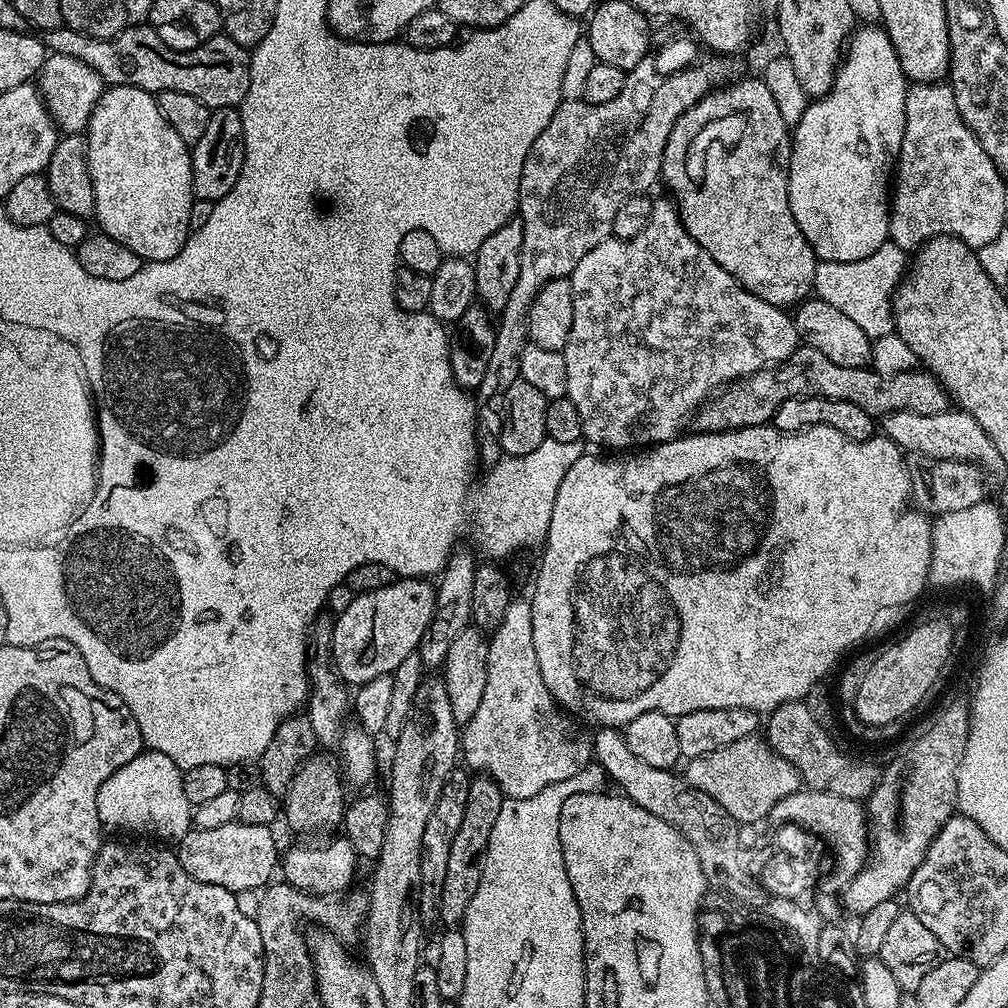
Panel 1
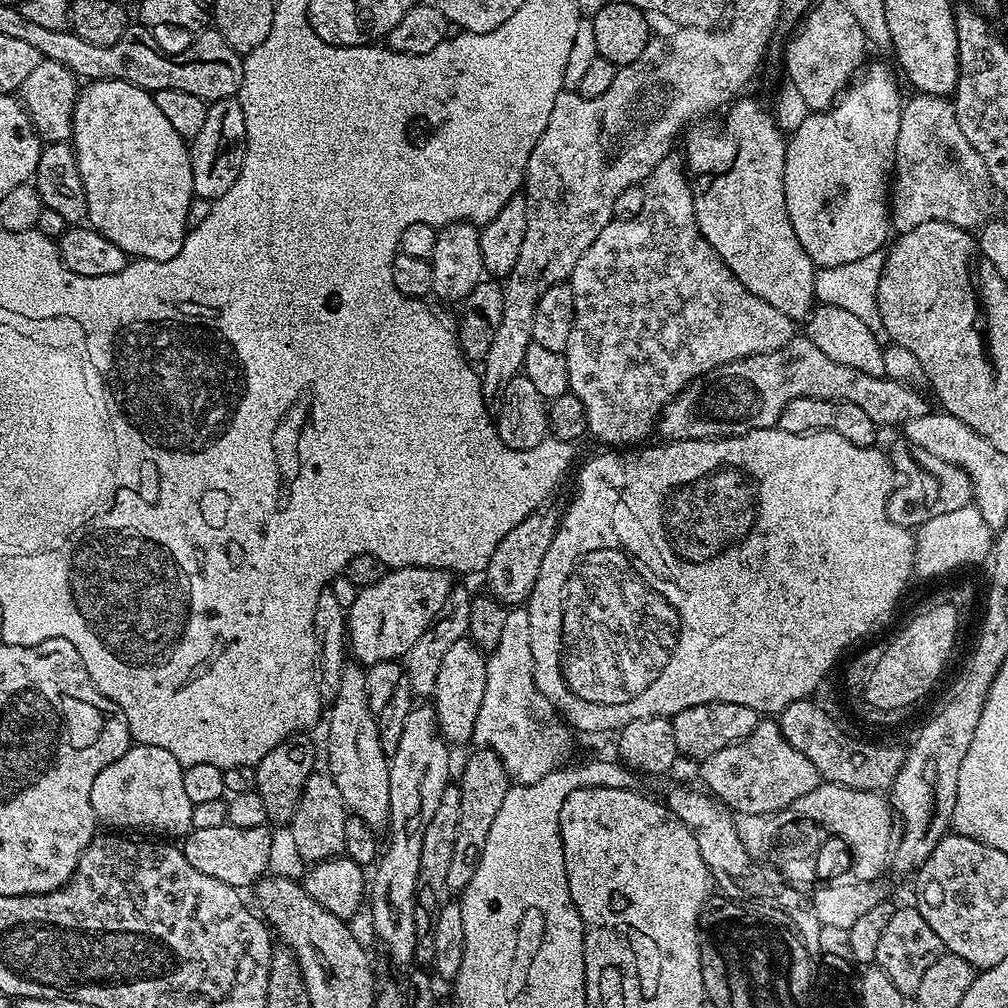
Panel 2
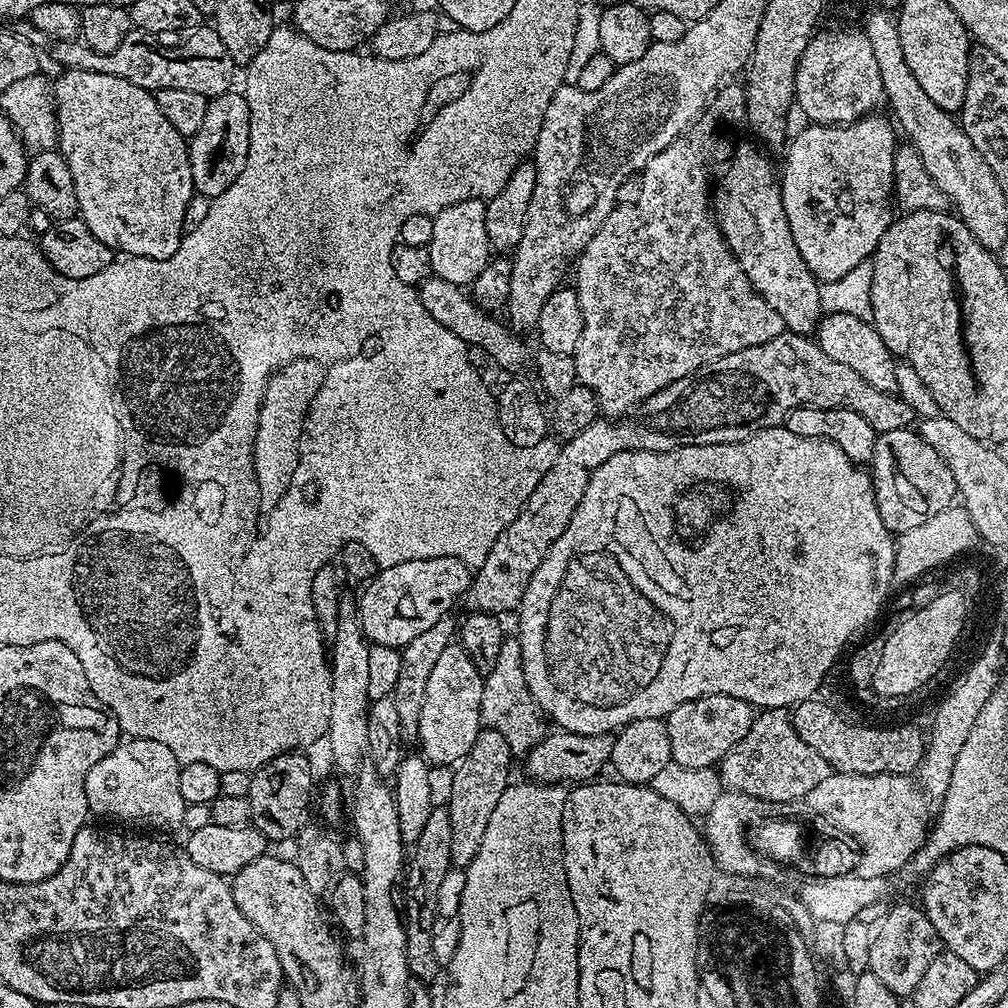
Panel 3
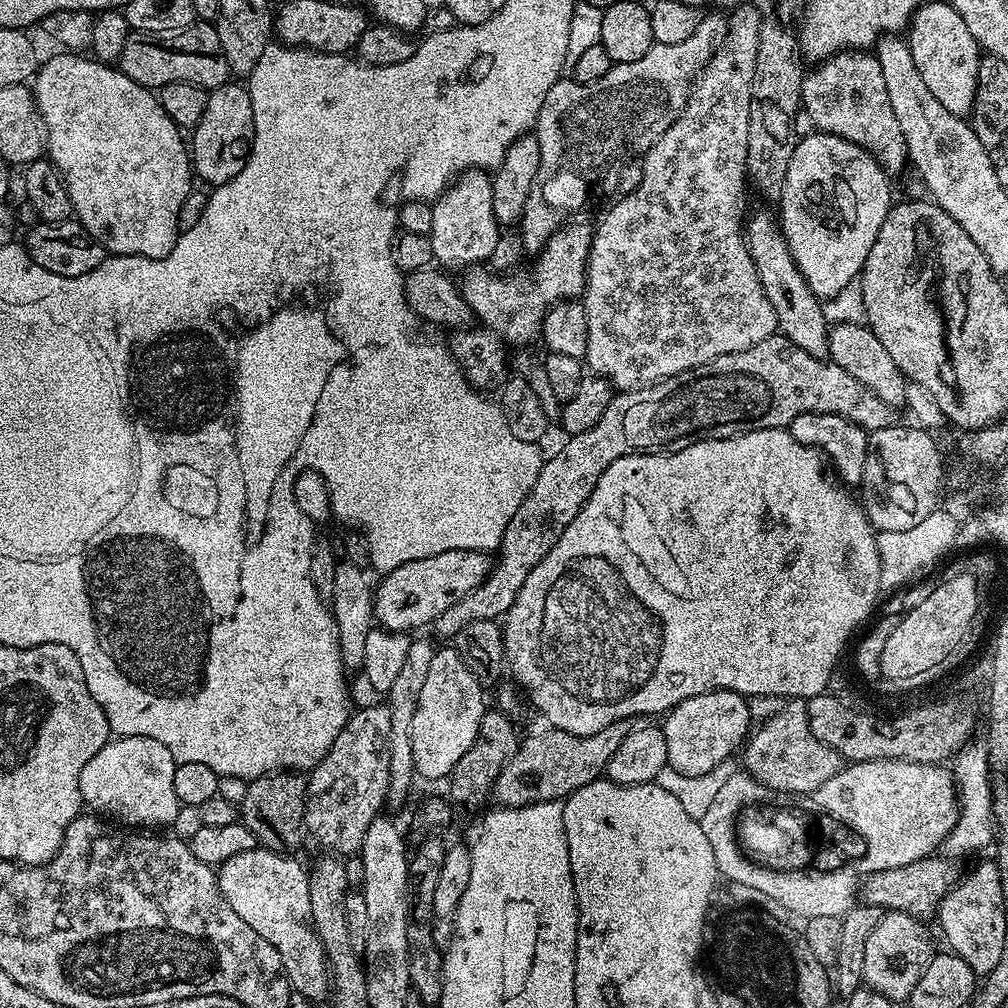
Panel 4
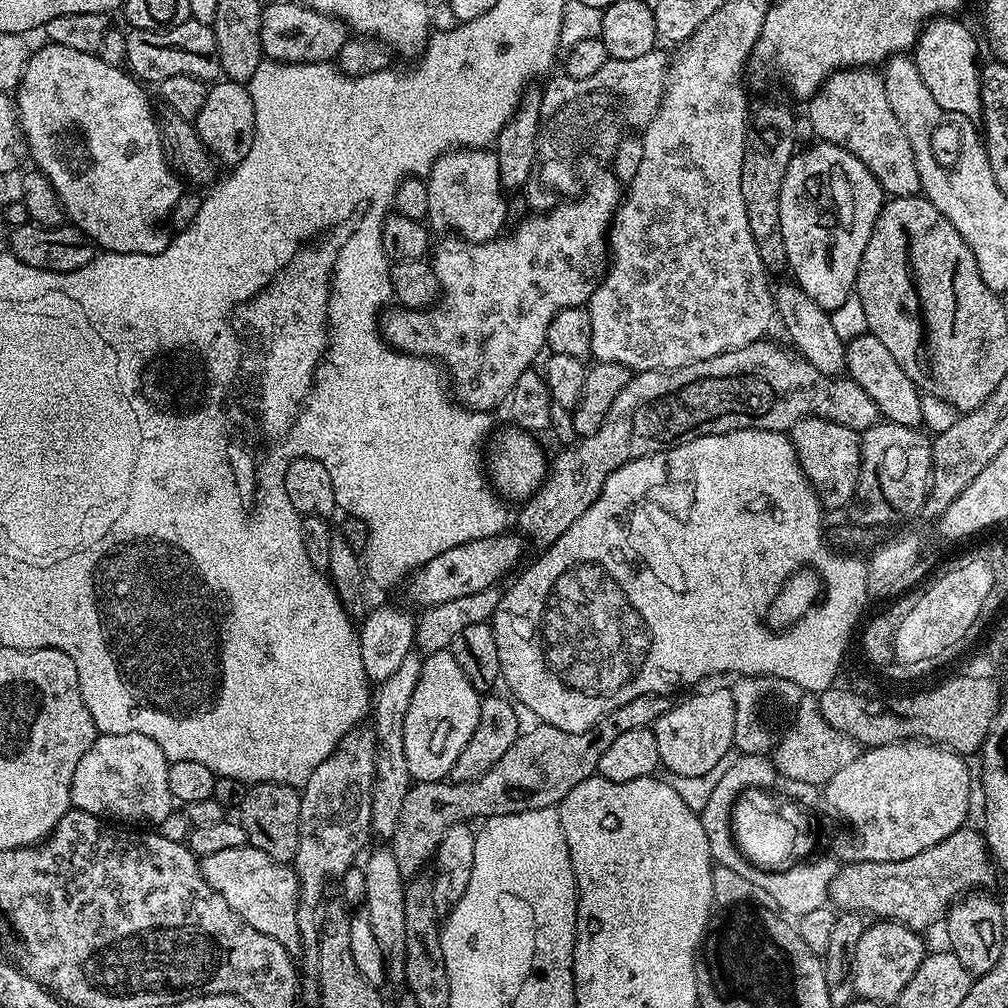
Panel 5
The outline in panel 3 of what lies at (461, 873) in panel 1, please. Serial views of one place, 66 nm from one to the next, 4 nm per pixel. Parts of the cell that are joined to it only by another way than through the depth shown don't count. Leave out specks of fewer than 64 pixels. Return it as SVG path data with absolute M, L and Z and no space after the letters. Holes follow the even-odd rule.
M481 727L474 746L455 765L456 773L452 776L452 797L446 801L450 814L450 854L455 867L467 869L468 863L478 854L486 826L490 823L490 814L498 806L498 798L507 790L512 772L514 757L506 738L498 730Z

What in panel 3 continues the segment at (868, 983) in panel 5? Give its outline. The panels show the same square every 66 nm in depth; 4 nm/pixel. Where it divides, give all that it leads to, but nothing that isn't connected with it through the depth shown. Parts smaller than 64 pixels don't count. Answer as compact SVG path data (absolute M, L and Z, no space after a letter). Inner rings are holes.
M893 903L886 914L886 922L882 922L882 930L878 930L878 938L874 938L868 971L874 974L874 978L879 978L894 995L908 998L915 992L918 982L922 982L930 962L934 962L941 950L938 930L934 930L923 907Z

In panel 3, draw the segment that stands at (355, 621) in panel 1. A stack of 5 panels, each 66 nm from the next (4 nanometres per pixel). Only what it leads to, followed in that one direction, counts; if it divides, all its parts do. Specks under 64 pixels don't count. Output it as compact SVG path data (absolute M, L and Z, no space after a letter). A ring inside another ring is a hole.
M456 557L421 558L418 561L401 562L398 566L381 568L371 580L363 585L364 593L358 596L360 625L364 639L372 644L381 644L391 648L404 649L418 634L430 630L434 622L449 615L455 604L461 603L464 591L472 585L473 569Z

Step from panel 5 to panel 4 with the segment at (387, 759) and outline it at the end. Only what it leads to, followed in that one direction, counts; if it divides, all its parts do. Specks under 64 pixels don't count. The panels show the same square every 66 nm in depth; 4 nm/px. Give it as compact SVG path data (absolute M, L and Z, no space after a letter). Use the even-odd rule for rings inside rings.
M412 640L410 650L406 650L406 659L394 677L394 686L386 694L386 703L390 710L390 726L388 727L388 757L390 768L388 770L388 796L387 807L400 808L408 800L408 791L414 781L414 754L410 746L410 722L414 718L414 710L418 706L418 694L422 694L422 685L430 667L430 658L434 658L436 648L428 640Z

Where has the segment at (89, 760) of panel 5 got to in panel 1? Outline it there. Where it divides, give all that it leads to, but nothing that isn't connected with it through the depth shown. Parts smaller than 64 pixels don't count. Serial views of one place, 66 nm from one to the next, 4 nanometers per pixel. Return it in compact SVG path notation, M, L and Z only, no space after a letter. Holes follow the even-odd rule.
M145 750L138 754L138 758L133 758L131 762L126 762L98 790L98 818L105 829L121 828L124 832L145 832L145 837L156 842L178 842L193 827L192 810L193 805L186 798L184 789L184 772L166 754Z

